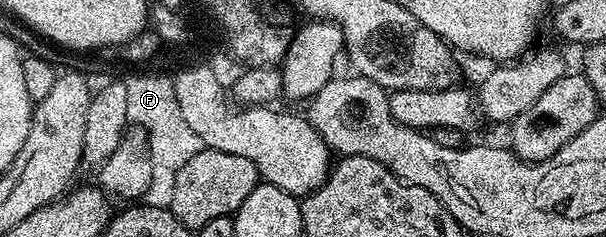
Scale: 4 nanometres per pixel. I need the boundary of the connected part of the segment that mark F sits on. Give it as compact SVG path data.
M143 73L127 77L124 83L129 122L145 132L147 158L151 163L150 187L143 196L144 204L153 208L169 208L174 200L175 177L178 176L180 169L183 169L183 165L191 161L196 153L205 149L204 143L202 138L183 121L170 76Z

